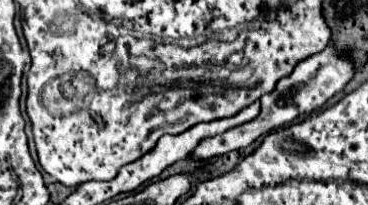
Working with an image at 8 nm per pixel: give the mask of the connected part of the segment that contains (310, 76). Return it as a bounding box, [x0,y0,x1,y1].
[189,45,351,161]

